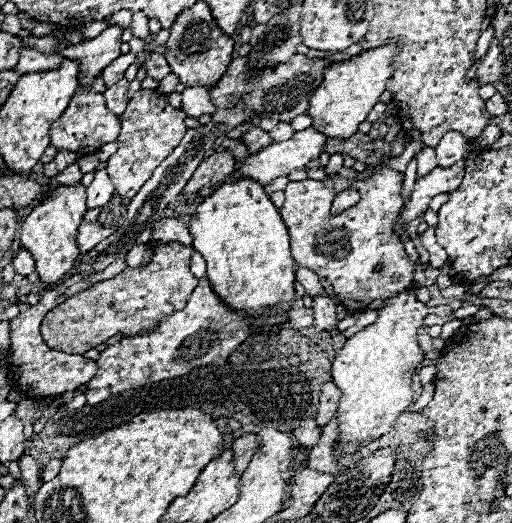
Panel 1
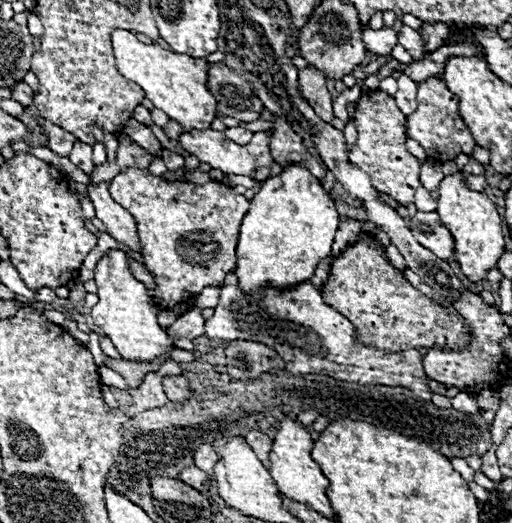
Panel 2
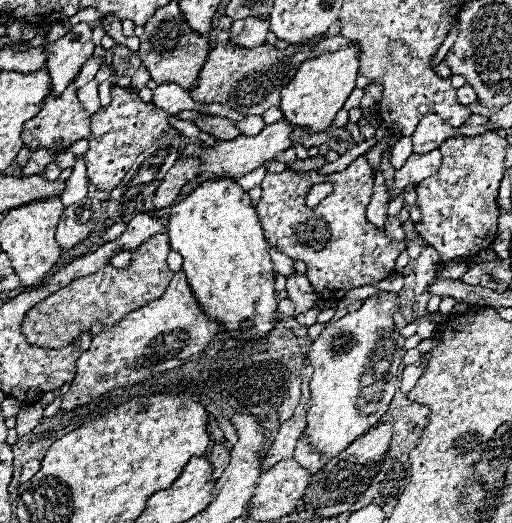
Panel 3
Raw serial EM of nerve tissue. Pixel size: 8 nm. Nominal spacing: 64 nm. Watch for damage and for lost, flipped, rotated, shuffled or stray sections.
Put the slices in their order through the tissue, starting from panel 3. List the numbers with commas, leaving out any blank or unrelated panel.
3, 1, 2

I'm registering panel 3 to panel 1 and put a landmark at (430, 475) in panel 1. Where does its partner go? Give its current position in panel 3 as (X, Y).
(413, 463)

